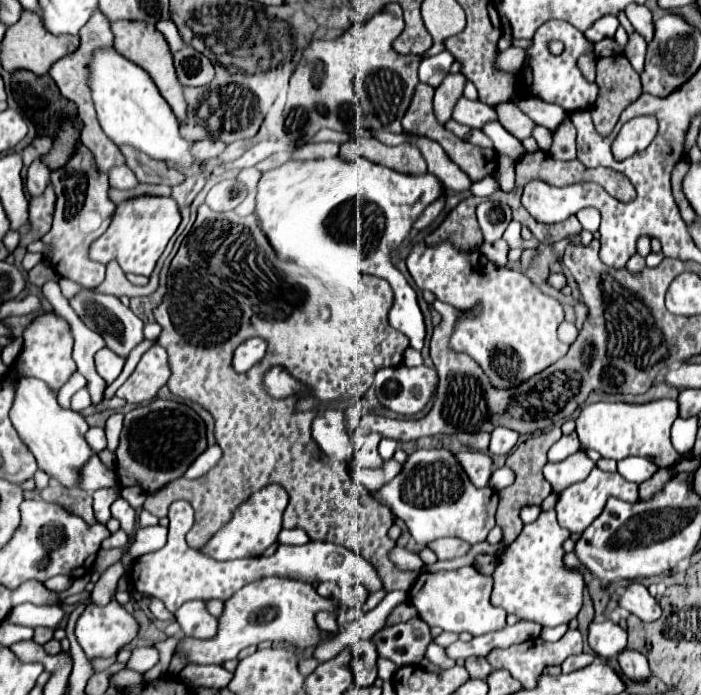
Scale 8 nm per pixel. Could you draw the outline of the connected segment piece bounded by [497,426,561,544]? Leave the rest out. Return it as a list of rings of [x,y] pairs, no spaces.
[[[555,426],[553,430],[541,434],[541,436],[535,436],[535,438],[529,438],[525,440],[521,446],[517,446],[515,452],[511,452],[507,456],[507,466],[517,474],[515,482],[509,486],[509,488],[503,488],[499,490],[499,508],[497,508],[497,526],[503,530],[503,542],[505,544],[511,544],[521,528],[523,528],[523,522],[519,518],[519,508],[523,506],[531,506],[531,504],[541,504],[549,494],[551,494],[551,484],[545,480],[541,468],[547,464],[547,450],[551,448],[551,444],[555,444],[557,440],[561,438],[561,428]]]

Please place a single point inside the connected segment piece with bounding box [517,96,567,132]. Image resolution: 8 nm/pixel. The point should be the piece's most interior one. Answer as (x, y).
(551, 116)

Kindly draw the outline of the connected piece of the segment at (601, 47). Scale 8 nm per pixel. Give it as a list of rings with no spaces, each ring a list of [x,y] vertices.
[[[605,38],[603,42],[597,42],[595,44],[595,54],[597,56],[609,56],[609,54],[621,54],[623,50],[621,50],[621,46],[615,42],[615,40],[611,40],[611,38]]]

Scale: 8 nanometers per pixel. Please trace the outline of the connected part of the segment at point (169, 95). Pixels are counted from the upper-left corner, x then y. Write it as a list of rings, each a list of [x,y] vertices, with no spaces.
[[[111,22],[111,30],[113,30],[113,46],[115,50],[129,58],[131,62],[139,64],[155,82],[155,86],[159,88],[161,96],[169,102],[173,114],[183,120],[185,118],[185,96],[183,96],[183,86],[179,84],[177,76],[175,76],[175,68],[173,68],[173,56],[169,50],[169,44],[165,40],[165,36],[155,28],[155,26],[147,26],[147,22]]]

